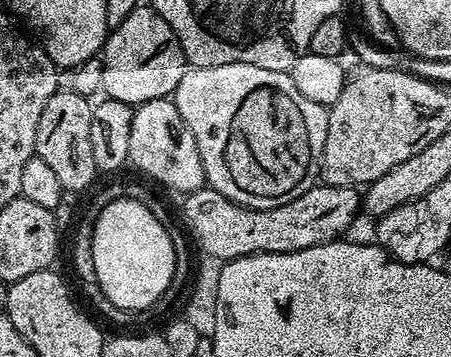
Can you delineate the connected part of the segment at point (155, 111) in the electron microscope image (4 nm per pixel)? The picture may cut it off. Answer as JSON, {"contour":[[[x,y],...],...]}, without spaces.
{"contour":[[[169,97],[147,101],[134,110],[128,162],[173,191],[188,193],[206,186],[199,145],[195,145],[191,129],[187,129],[179,109]]]}

